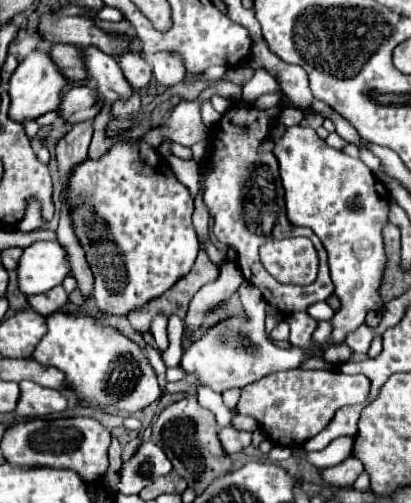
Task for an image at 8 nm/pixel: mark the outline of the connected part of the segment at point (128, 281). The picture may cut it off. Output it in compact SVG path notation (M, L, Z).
M143 139L137 143L115 143L103 159L87 159L77 165L63 197L71 205L75 233L87 253L91 271L95 273L93 297L103 315L127 315L137 311L147 301L161 297L191 271L199 251L199 241L191 223L193 199L187 187L179 183L175 173L169 169L167 161Z

